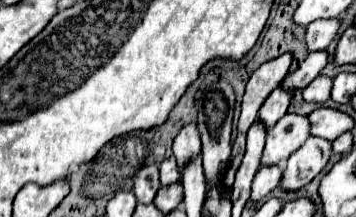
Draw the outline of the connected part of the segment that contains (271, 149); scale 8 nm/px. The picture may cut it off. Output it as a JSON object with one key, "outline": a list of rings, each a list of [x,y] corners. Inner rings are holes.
{"outline":[[[287,113],[267,131],[263,165],[283,165],[311,137],[311,121],[307,115]]]}

